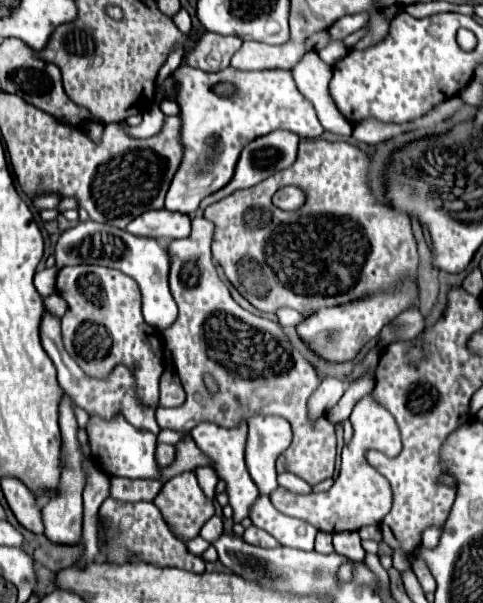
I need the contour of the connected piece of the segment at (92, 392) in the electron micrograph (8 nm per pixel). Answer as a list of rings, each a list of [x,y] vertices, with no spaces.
[[[48,312],[42,316],[42,324],[40,324],[40,336],[42,336],[42,346],[46,350],[46,354],[50,356],[50,360],[54,362],[56,370],[58,370],[58,382],[62,386],[62,390],[72,398],[74,404],[78,404],[80,408],[84,408],[88,414],[100,414],[102,418],[112,418],[116,412],[122,412],[124,418],[136,426],[136,428],[144,428],[155,435],[158,435],[160,428],[156,426],[156,418],[154,418],[154,410],[152,408],[144,408],[134,392],[134,378],[132,372],[126,366],[116,366],[116,370],[110,374],[110,378],[106,380],[98,380],[98,378],[90,378],[88,374],[84,374],[80,370],[80,366],[76,364],[76,360],[72,360],[68,356],[68,352],[64,350],[62,344],[62,334],[60,334],[60,320],[50,316]]]

